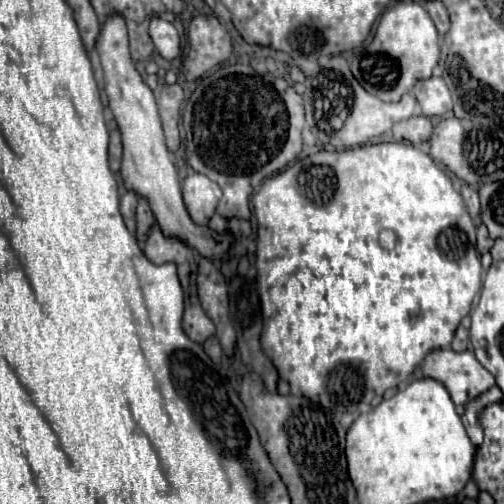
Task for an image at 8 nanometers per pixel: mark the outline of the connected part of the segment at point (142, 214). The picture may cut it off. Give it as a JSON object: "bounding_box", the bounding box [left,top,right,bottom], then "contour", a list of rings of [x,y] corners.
{"bounding_box":[137,198,155,242],"contour":[[[139,198],[139,206],[137,206],[137,240],[145,242],[147,236],[149,236],[149,228],[153,228],[155,224],[155,218],[153,218],[153,212],[147,204],[145,198]]]}

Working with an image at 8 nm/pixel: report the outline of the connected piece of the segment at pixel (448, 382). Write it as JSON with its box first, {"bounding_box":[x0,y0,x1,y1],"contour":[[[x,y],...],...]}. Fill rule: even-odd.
{"bounding_box":[423,348,495,406],"contour":[[[441,348],[429,352],[423,360],[423,374],[439,380],[457,406],[475,400],[495,384],[495,378],[469,350],[455,352],[451,348]]]}

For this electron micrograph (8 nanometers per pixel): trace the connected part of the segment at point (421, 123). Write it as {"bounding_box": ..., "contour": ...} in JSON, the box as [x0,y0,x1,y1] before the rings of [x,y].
{"bounding_box":[393,116,433,144],"contour":[[[413,116],[393,126],[395,140],[407,140],[411,144],[425,144],[433,132],[433,122],[427,116]]]}

